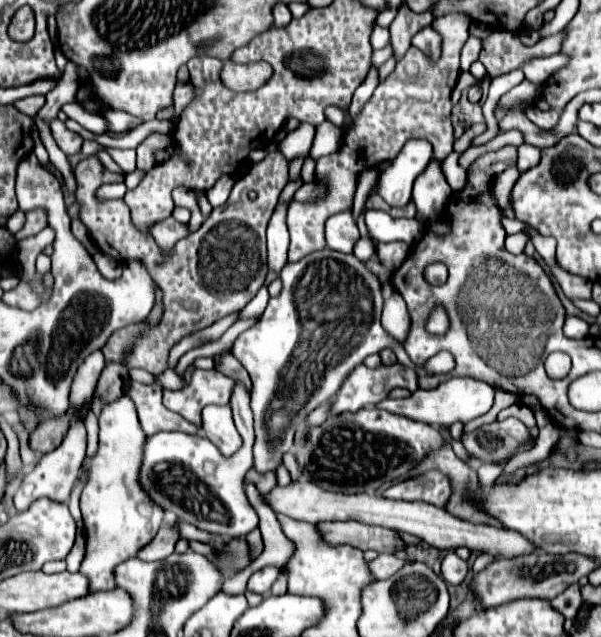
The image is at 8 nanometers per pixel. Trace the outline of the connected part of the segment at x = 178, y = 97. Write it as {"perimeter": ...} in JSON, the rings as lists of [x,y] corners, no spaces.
{"perimeter":[[[188,82],[188,84],[178,84],[178,86],[176,86],[173,92],[174,115],[171,119],[173,126],[181,115],[184,106],[190,104],[190,102],[194,100],[194,96],[196,96],[196,90],[194,90],[194,86],[192,86],[190,82]]]}

